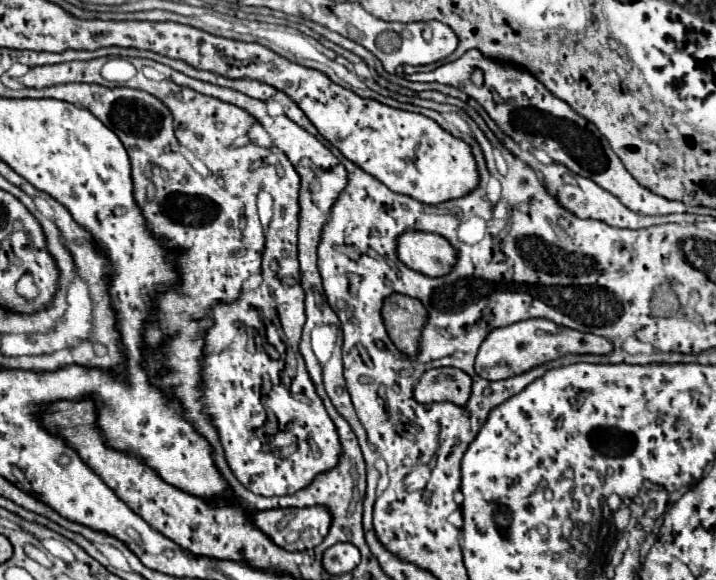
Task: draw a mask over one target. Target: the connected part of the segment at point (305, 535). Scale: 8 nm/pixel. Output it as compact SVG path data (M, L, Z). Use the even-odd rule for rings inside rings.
M324 507L268 509L254 513L251 521L276 547L286 551L306 551L326 537L330 513Z

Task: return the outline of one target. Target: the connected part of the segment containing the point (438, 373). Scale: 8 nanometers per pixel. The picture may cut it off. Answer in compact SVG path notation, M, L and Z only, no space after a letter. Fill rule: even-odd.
M438 367L430 369L422 375L418 385L414 387L414 399L418 403L454 403L464 407L470 399L472 379L454 367Z

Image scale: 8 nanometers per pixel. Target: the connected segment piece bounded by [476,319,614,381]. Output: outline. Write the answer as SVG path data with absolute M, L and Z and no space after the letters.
M528 319L520 321L508 327L500 327L490 331L490 335L480 345L478 357L476 357L476 373L488 381L500 381L514 375L522 375L534 367L540 367L548 361L558 359L558 355L608 355L614 347L608 339L592 335L592 333L580 333L562 325L556 325L548 319Z

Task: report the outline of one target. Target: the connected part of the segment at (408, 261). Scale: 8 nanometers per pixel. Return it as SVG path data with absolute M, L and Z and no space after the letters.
M406 231L398 239L398 259L422 275L444 277L454 269L458 251L442 235Z

